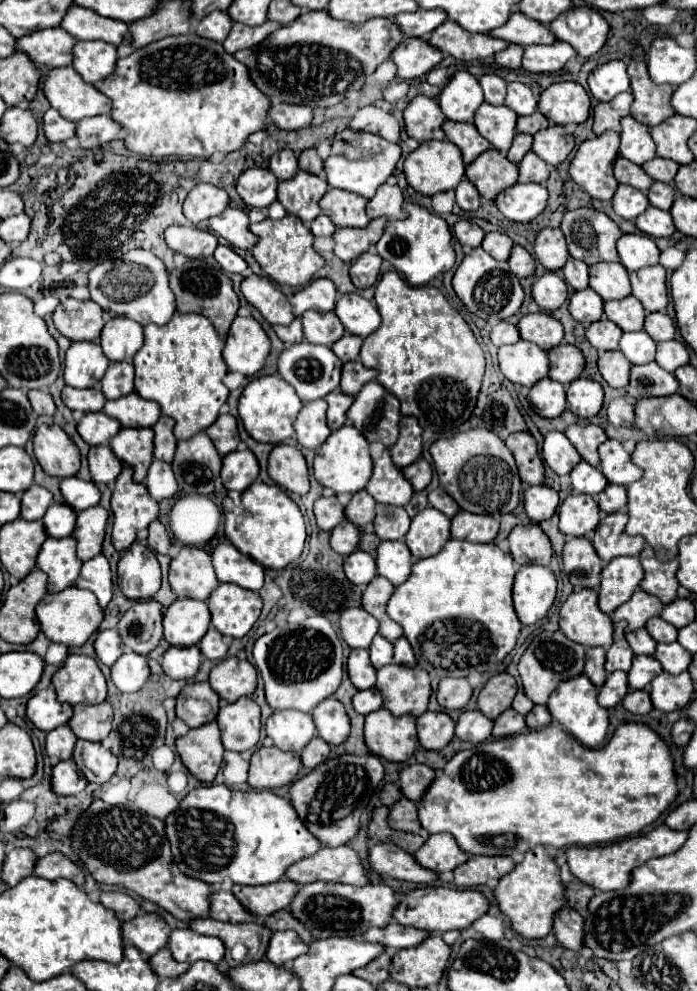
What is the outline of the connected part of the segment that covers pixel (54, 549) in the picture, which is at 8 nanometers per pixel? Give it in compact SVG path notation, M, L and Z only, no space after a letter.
M47 538L37 556L37 568L49 576L49 592L73 586L81 574L81 560L75 554L75 538Z

